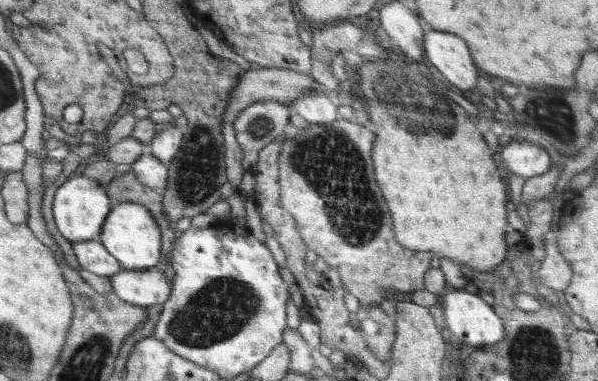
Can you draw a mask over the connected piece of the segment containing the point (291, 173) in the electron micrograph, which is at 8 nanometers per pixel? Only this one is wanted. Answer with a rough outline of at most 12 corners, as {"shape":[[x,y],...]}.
{"shape":[[340,117],[283,142],[281,206],[360,307],[425,290],[396,240],[375,133]]}

